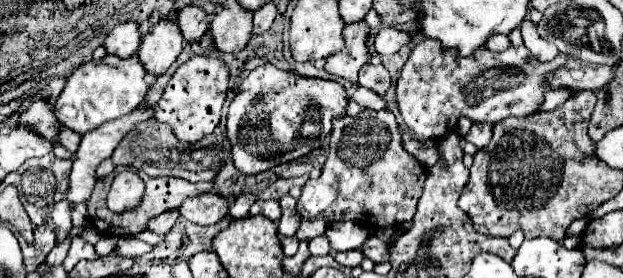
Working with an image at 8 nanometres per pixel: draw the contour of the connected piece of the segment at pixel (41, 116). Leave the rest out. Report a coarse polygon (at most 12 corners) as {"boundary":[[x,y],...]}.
{"boundary":[[43,100],[31,102],[21,126],[55,140],[59,122]]}

